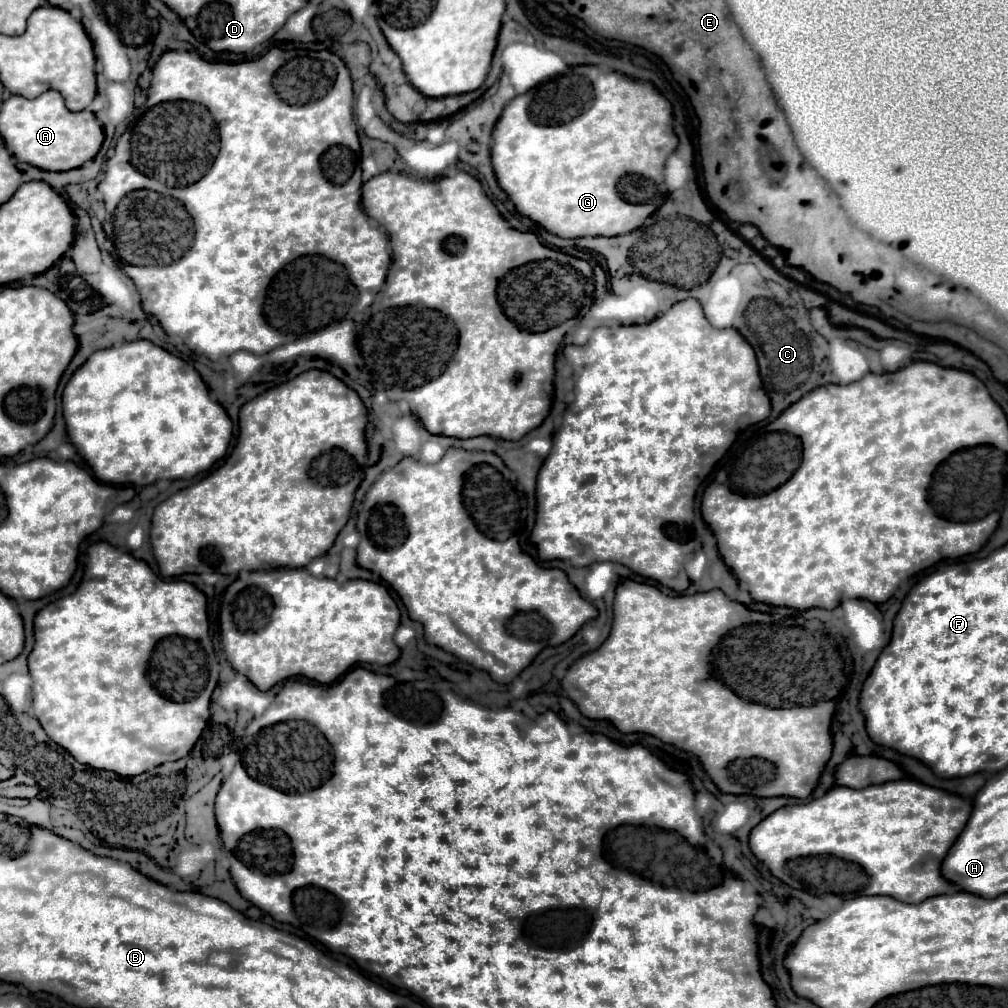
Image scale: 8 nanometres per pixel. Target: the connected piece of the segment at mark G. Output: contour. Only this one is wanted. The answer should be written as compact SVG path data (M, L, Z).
M573 66L565 74L545 80L539 84L539 88L529 90L527 94L521 94L513 98L503 114L499 116L495 128L493 128L493 144L491 144L491 164L495 170L495 178L499 186L507 192L509 200L515 204L517 212L527 216L529 220L543 226L547 232L561 236L561 238L583 238L583 236L619 236L627 234L631 230L637 230L667 198L667 188L663 184L663 162L665 158L675 150L677 138L671 128L671 104L655 90L649 82L637 82L633 78L627 78L619 72L601 72L597 66Z

